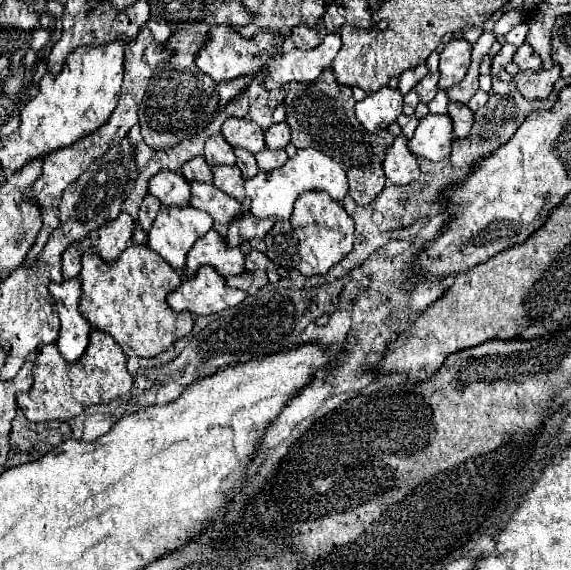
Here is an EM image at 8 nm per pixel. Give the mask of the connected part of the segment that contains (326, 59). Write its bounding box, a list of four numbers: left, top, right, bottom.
[265,33,341,89]

